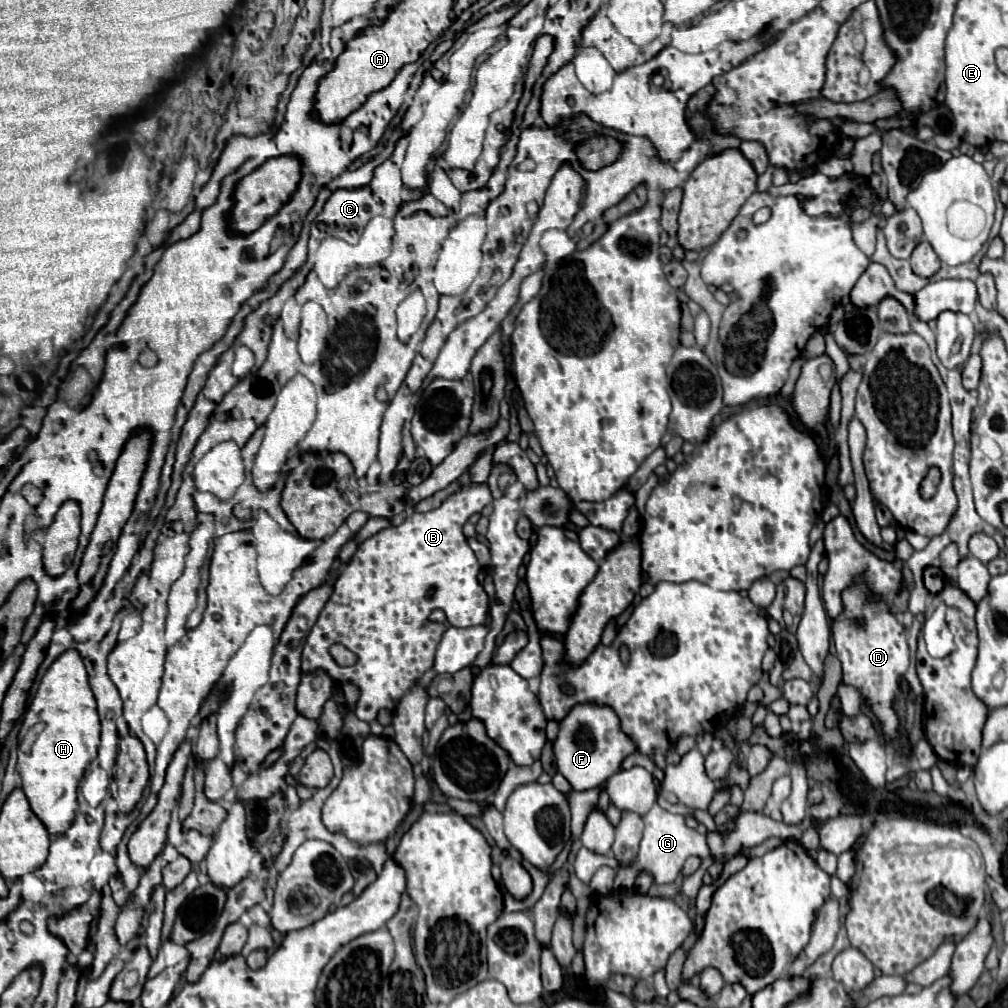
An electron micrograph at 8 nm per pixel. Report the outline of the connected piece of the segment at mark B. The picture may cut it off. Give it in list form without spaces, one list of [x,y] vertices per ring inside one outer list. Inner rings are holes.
[[[486,483],[482,485],[466,485],[454,495],[450,495],[438,509],[432,509],[428,513],[412,513],[406,517],[406,521],[398,527],[388,527],[372,535],[362,543],[362,551],[358,545],[358,551],[350,559],[350,563],[344,567],[342,575],[334,583],[334,593],[326,607],[322,609],[314,629],[308,633],[304,651],[302,651],[302,673],[312,673],[316,669],[326,671],[334,683],[344,685],[352,683],[360,689],[360,699],[356,703],[356,717],[362,721],[374,721],[376,713],[380,709],[394,711],[400,703],[400,699],[418,683],[418,679],[432,669],[436,647],[446,631],[446,625],[428,621],[430,611],[442,609],[448,617],[448,625],[452,627],[472,627],[482,625],[486,621],[490,599],[482,585],[478,583],[480,563],[470,549],[462,527],[464,523],[474,515],[480,513],[486,503],[492,501],[490,489]],[[342,643],[352,653],[358,655],[356,665],[352,667],[340,667],[340,665],[320,665],[330,663],[330,645]]]

